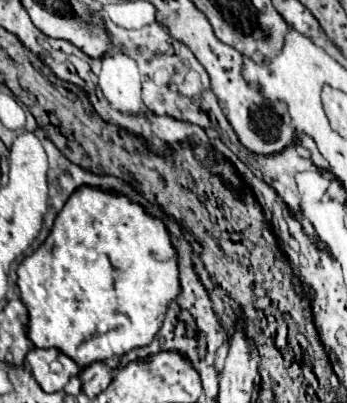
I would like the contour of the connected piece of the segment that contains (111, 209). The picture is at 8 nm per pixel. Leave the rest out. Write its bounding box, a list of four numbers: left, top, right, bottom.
[18,185,182,367]

